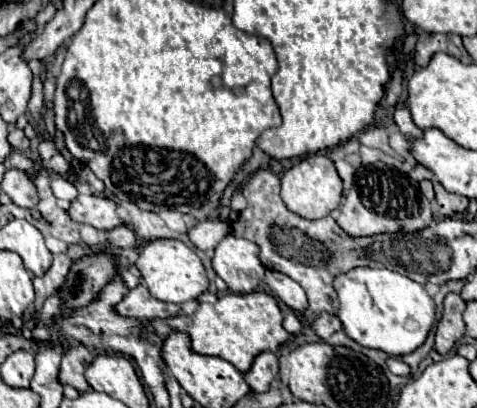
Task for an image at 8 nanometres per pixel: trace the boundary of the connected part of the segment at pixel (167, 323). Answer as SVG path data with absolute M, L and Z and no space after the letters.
M229 293L219 297L215 303L199 303L193 315L175 315L169 319L147 319L141 321L143 327L165 337L171 331L185 331L191 337L193 349L199 355L215 355L231 365L235 365L241 373L249 371L255 355L263 351L277 353L279 347L289 339L289 333L283 329L283 315L277 305L277 299L269 293L247 293L237 295Z

